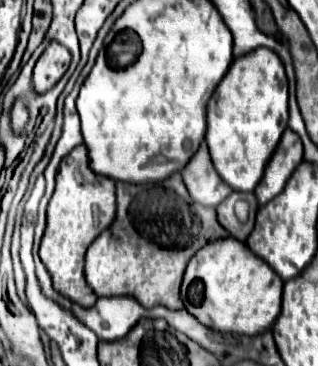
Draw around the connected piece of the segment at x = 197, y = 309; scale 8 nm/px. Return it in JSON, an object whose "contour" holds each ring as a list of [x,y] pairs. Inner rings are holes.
{"contour":[[[232,237],[202,247],[186,267],[180,297],[190,315],[202,325],[232,335],[254,337],[276,323],[282,303],[282,279],[258,259],[246,243]]]}

